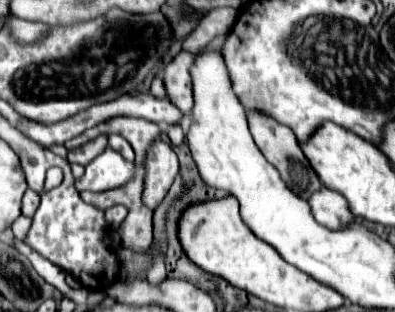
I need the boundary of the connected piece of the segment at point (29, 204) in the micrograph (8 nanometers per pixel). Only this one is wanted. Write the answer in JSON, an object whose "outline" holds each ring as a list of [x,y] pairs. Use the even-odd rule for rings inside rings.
{"outline":[[[28,189],[24,199],[22,199],[22,215],[32,217],[36,213],[36,209],[38,209],[38,201],[40,201],[40,195],[34,193],[32,189]]]}

